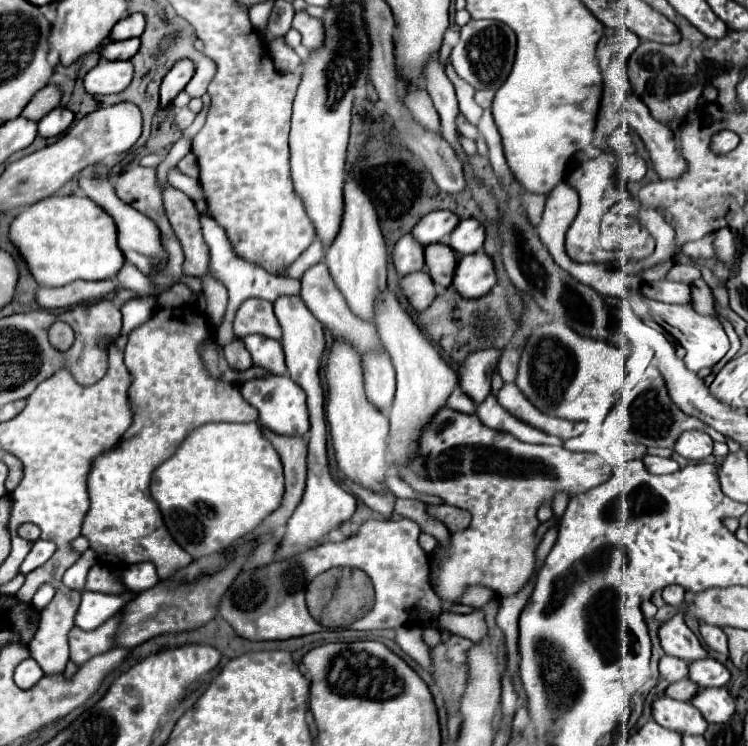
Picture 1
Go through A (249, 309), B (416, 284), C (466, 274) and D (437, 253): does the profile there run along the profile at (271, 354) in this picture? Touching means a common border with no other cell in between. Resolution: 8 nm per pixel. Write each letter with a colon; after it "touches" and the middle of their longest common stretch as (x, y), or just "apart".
A: touches (261, 335)
B: apart
C: apart
D: apart

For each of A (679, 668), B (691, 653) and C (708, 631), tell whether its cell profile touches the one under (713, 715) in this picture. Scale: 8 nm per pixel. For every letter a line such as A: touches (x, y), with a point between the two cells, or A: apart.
A: apart
B: apart
C: apart

